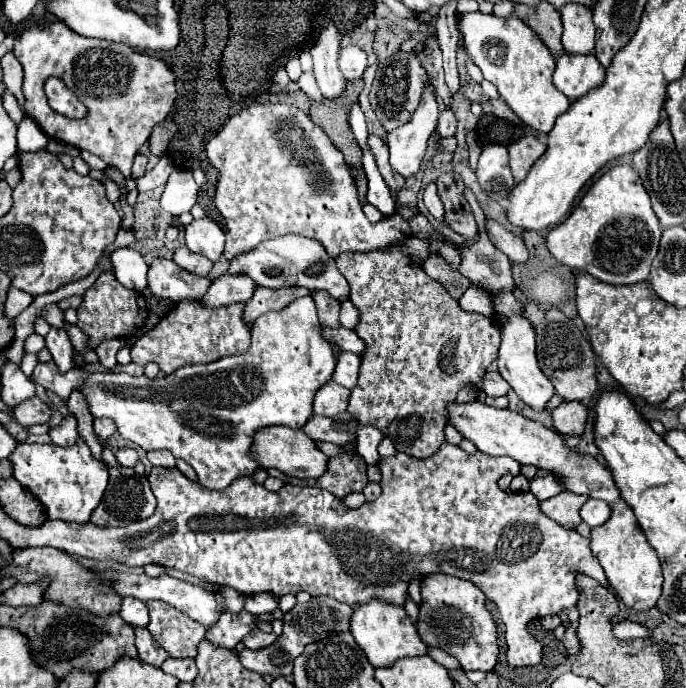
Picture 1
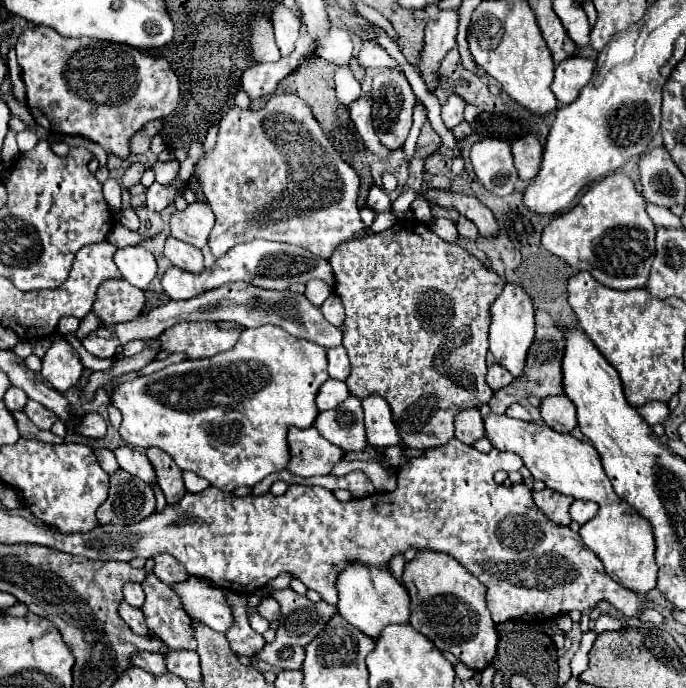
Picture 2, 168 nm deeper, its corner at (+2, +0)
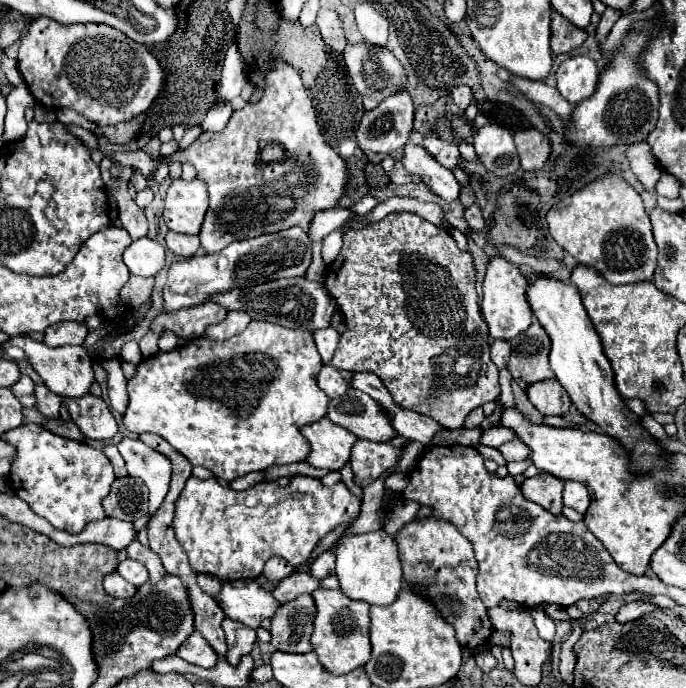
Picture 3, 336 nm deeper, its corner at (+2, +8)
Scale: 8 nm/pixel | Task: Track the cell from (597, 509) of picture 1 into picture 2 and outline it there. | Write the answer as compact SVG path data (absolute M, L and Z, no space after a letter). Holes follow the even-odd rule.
M574 500L574 504L570 506L570 516L580 526L586 524L588 520L592 520L592 516L596 516L596 512L598 512L598 504L590 502L590 500Z

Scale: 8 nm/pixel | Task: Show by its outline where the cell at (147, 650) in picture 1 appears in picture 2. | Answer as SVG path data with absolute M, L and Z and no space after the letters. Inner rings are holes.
M120 602L118 604L118 614L120 614L120 618L136 632L136 634L148 634L148 626L146 626L146 622L144 622L144 614L142 614L142 610L140 608L136 608L136 606L130 606L130 604L126 604L126 602Z

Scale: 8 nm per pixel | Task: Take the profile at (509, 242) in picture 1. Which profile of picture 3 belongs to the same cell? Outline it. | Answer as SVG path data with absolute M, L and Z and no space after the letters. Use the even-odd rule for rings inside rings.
M412 142L404 148L404 168L416 176L422 178L422 182L428 186L428 190L448 204L458 200L460 196L460 184L454 178L452 170L444 168L434 156L430 156L422 146L416 146Z

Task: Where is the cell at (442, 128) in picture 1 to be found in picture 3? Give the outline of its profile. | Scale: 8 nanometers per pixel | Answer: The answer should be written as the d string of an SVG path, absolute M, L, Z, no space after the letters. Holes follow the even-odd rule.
M456 86L452 90L452 102L460 108L460 110L466 110L468 104L472 102L472 90L468 86Z

